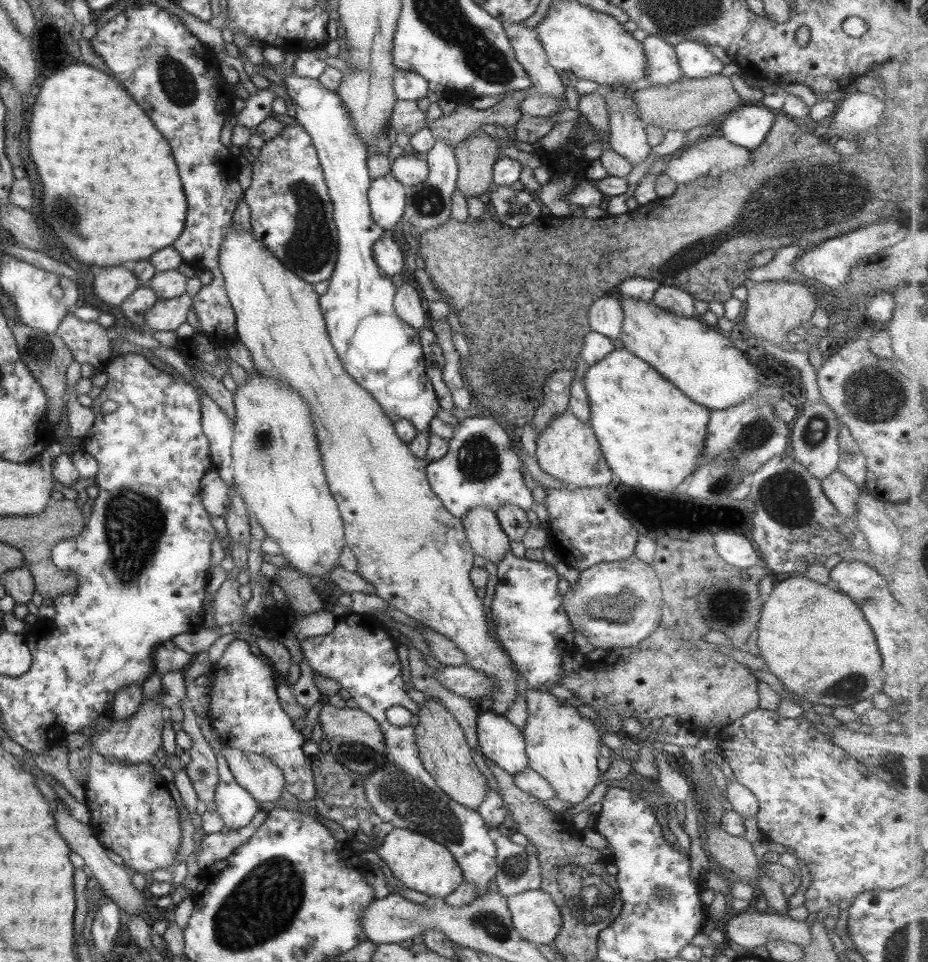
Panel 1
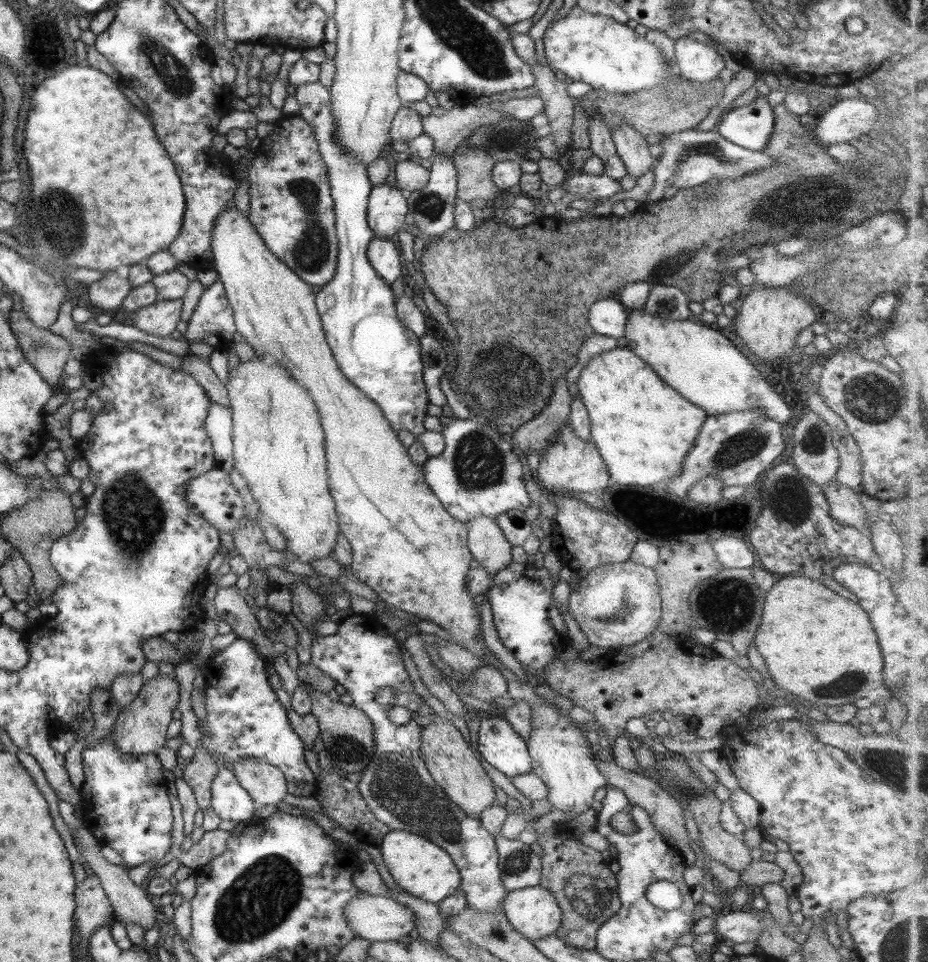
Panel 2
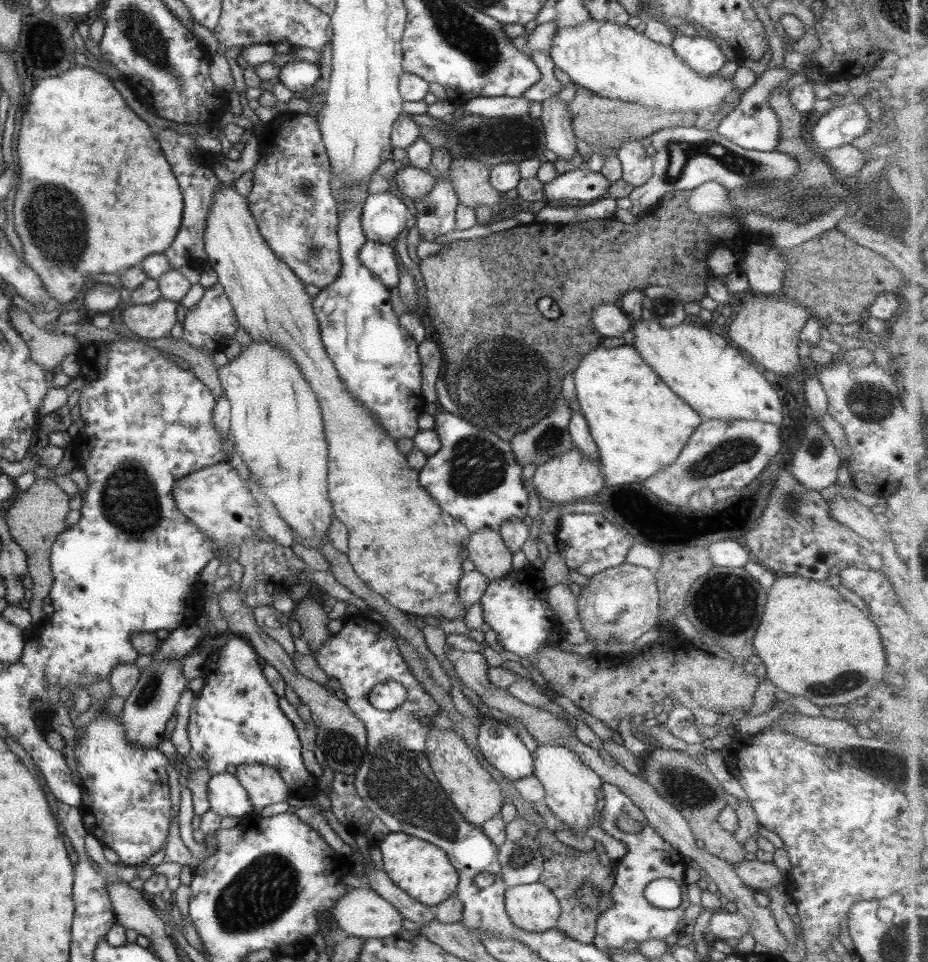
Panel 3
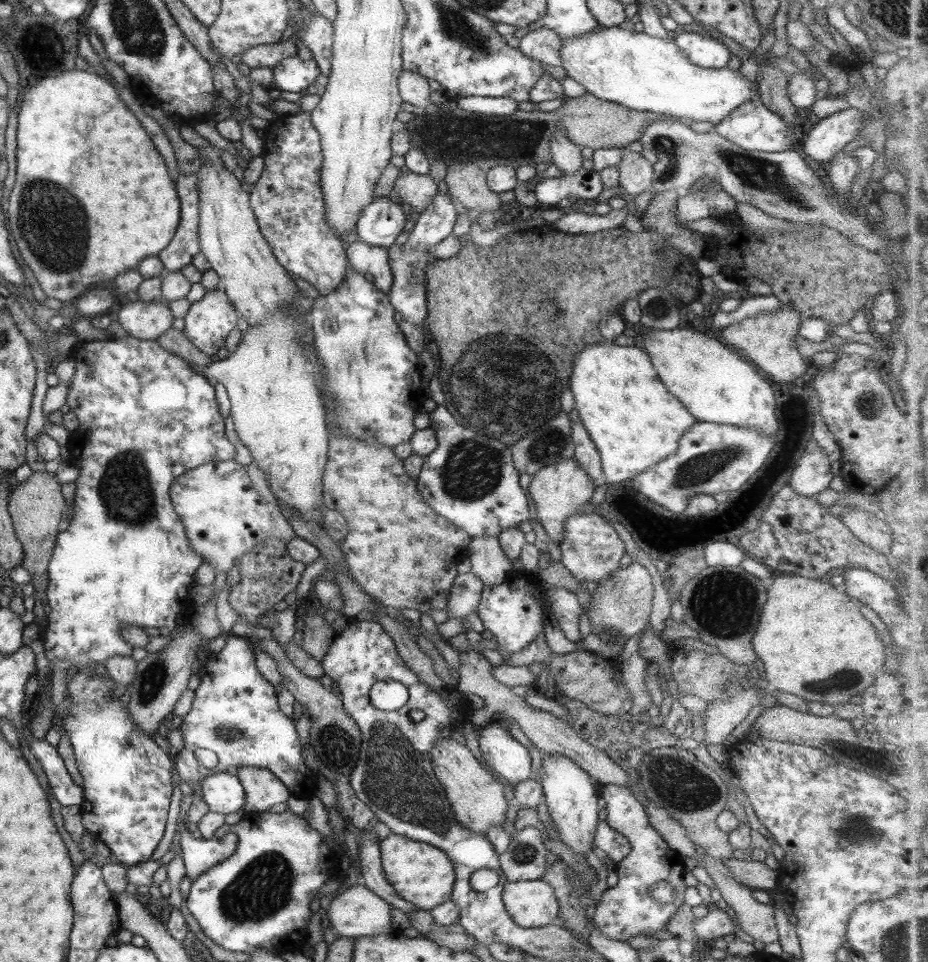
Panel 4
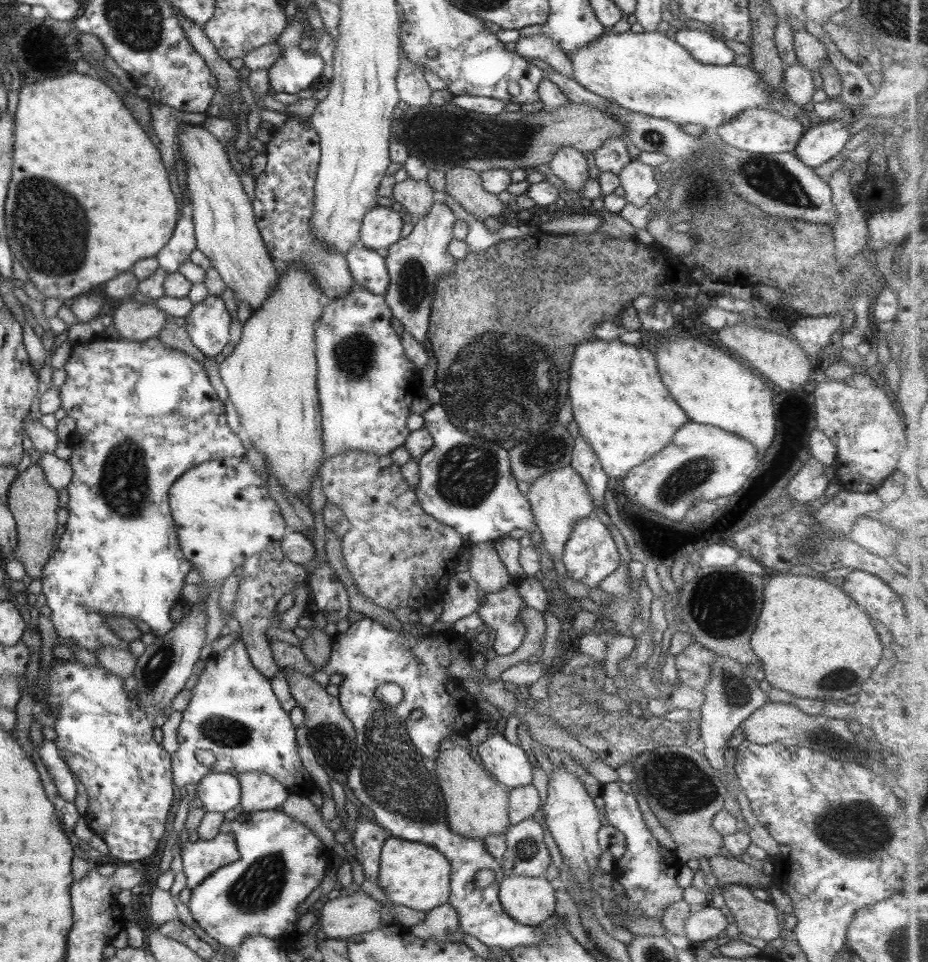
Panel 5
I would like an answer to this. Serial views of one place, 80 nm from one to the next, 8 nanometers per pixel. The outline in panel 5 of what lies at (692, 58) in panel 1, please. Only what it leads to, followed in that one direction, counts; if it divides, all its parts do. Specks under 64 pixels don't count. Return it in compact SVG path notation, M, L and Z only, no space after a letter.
M679 29L675 33L674 41L701 64L725 66L734 61L735 54L723 43L723 40L707 32L698 29Z

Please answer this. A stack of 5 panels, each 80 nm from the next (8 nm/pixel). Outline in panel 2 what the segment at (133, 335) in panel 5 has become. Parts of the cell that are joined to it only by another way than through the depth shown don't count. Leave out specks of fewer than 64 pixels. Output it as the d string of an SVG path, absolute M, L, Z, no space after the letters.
M181 298L179 300L158 299L153 304L135 309L131 324L151 337L169 337L179 322Z

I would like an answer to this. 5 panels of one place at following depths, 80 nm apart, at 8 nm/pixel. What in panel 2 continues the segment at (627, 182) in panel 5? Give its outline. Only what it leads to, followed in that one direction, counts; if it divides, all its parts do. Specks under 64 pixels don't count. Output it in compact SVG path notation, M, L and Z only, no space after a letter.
M617 125L611 134L611 140L617 157L624 164L628 179L636 180L651 169L651 158L648 145L639 132L629 125Z

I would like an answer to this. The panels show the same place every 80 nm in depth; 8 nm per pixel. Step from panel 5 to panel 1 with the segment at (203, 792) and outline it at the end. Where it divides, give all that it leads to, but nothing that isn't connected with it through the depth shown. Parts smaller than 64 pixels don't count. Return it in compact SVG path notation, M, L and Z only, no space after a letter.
M223 756L216 759L218 783L214 788L216 813L229 831L244 827L260 808L255 799L233 778Z

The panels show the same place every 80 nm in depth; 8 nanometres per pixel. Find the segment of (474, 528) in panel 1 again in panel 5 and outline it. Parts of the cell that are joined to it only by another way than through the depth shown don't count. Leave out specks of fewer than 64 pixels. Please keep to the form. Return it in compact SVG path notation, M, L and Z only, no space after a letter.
M493 541L469 546L471 551L467 571L480 593L497 593L511 581L492 544Z

